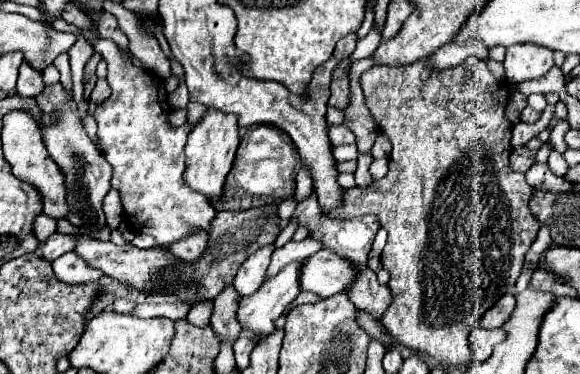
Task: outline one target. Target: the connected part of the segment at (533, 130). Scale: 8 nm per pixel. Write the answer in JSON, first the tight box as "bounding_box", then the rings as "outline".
{"bounding_box":[511,104,555,148],"outline":[[[555,104],[547,105],[544,112],[541,114],[541,118],[534,124],[526,124],[519,122],[514,125],[511,130],[511,145],[513,148],[524,146],[532,138],[536,138],[537,135],[544,130],[550,120],[553,117],[555,111]]]}

